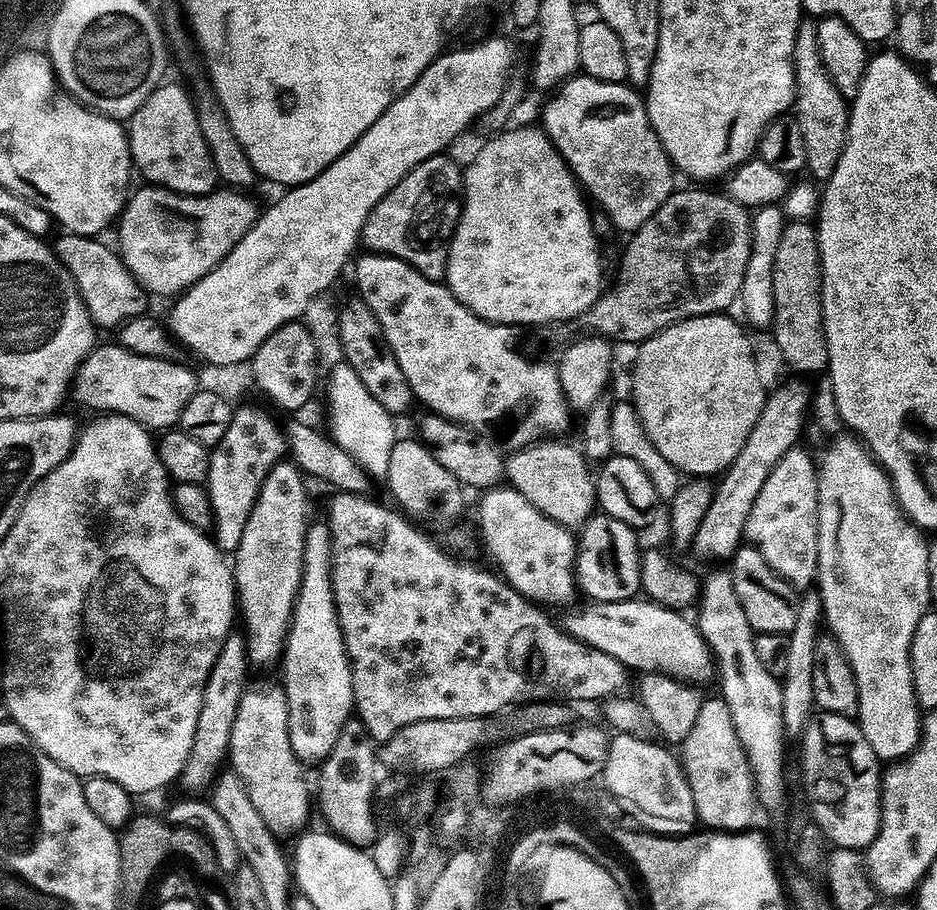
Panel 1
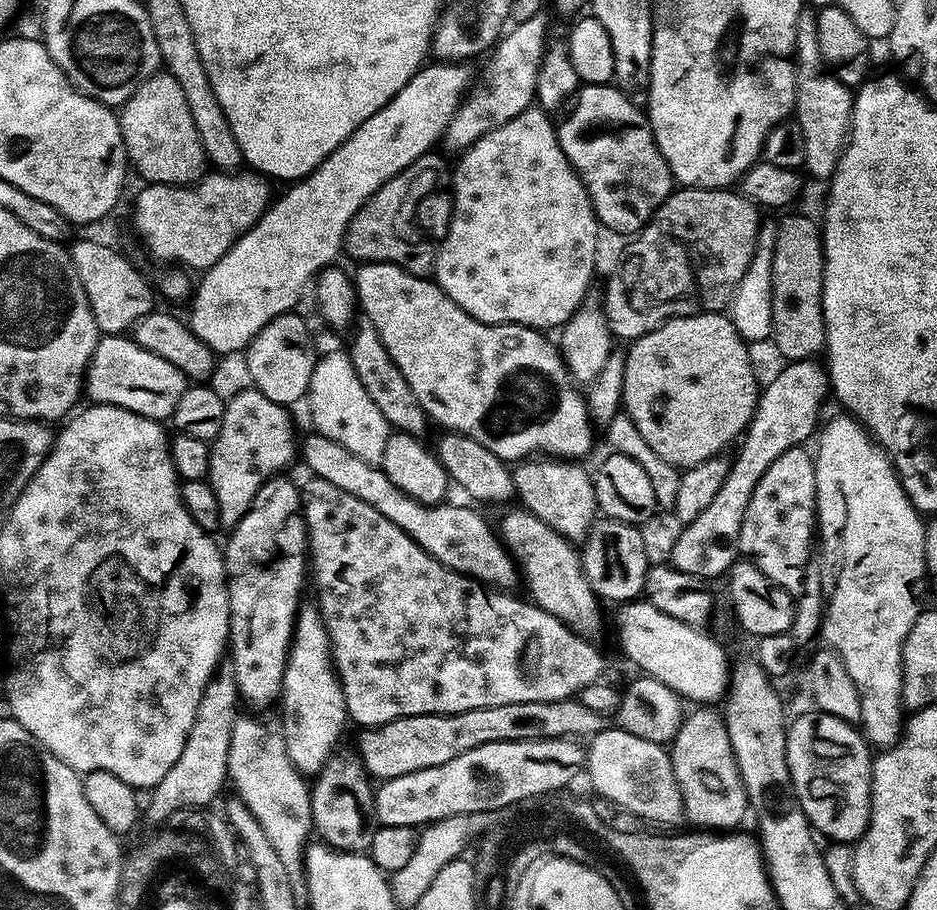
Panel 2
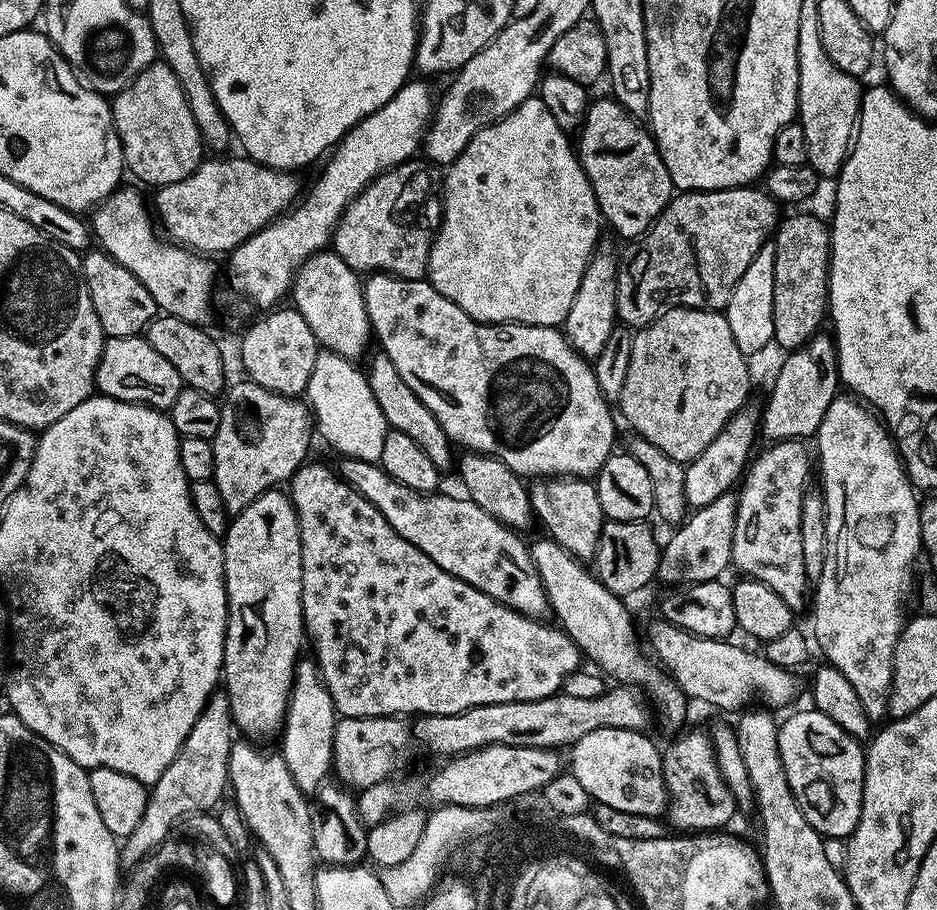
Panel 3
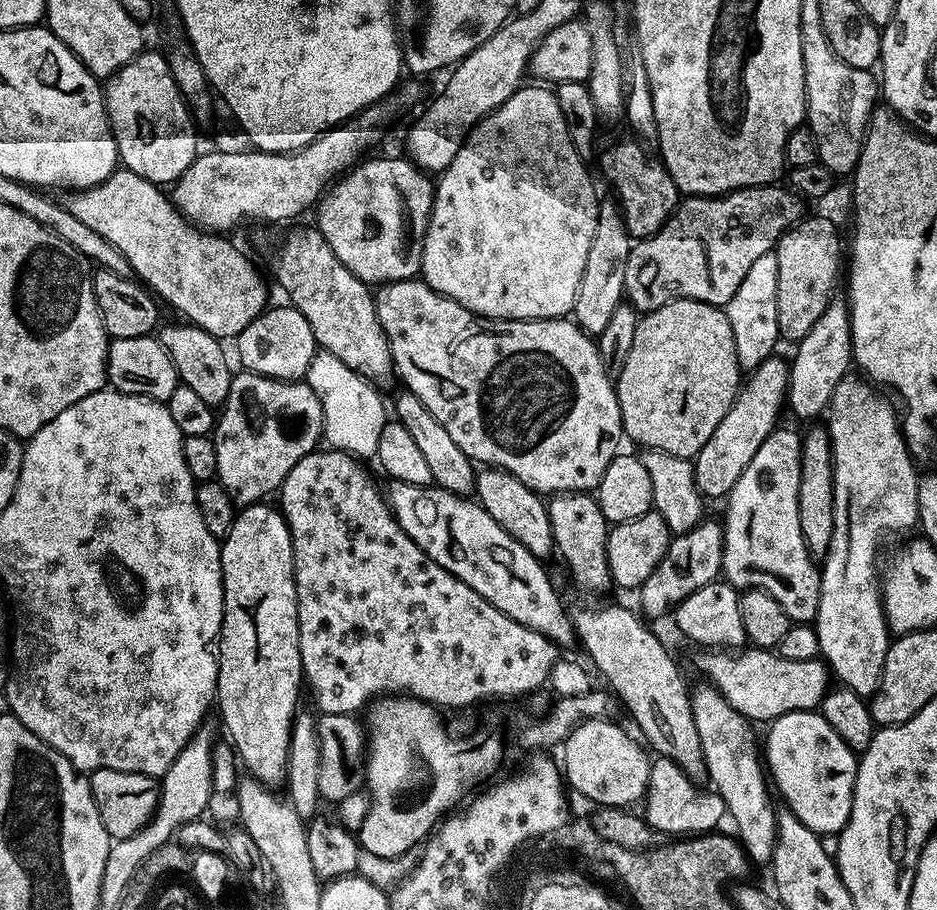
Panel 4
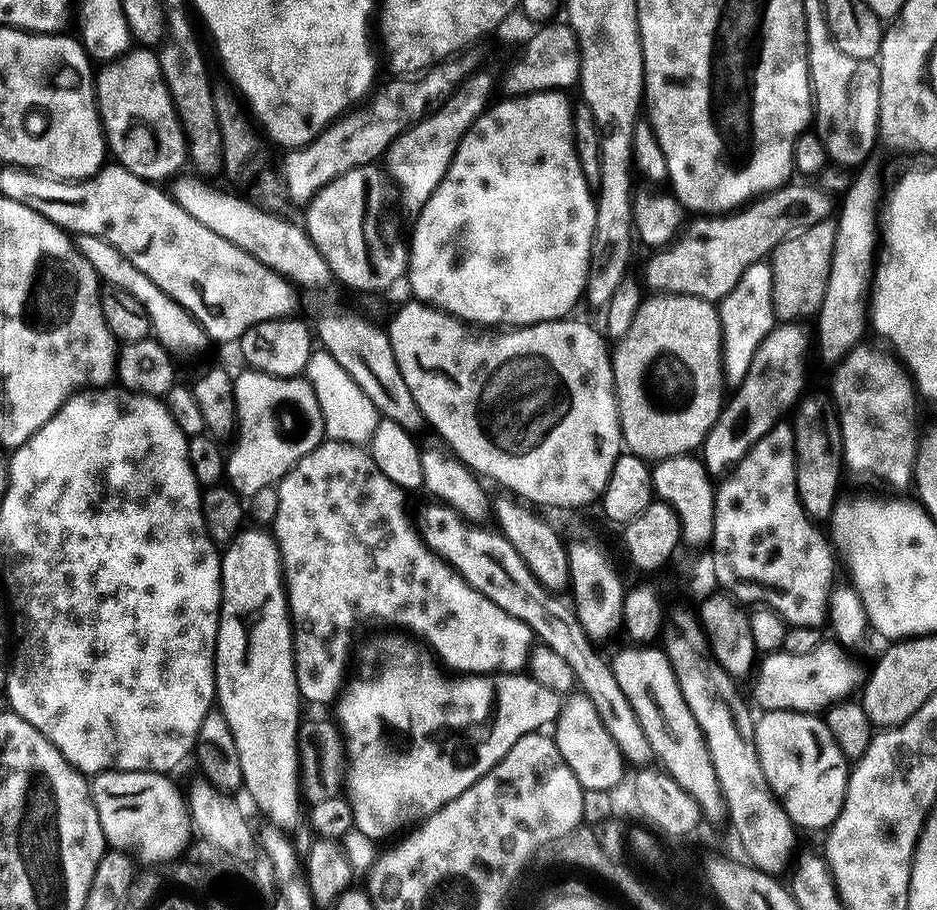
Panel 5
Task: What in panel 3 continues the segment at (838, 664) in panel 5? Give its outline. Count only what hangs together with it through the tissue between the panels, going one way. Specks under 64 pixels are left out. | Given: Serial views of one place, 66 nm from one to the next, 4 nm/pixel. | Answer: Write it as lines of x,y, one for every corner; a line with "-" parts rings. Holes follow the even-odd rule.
656,618
648,628
647,647
650,652
652,647
651,655
655,663
659,664
684,691
685,696
693,701
701,700
702,703
713,704
716,708
743,709
748,706
743,704
750,703
757,696
764,703
761,705
777,710
776,708
790,703
795,698
795,671
774,666
774,662
770,662
768,657
759,651
747,652
736,644
728,643
732,642
727,639
708,640
704,636
695,636
663,618

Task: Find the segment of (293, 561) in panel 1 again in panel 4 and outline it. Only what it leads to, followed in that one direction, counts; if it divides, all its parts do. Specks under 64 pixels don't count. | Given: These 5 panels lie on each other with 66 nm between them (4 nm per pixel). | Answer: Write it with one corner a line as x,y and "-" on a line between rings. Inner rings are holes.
268,502
249,504
236,513
230,534
220,545
224,579
224,621
217,640
218,678
216,706
241,765
253,779
271,788
287,781
289,738
298,712
298,698
304,682
301,648
298,646
298,606
292,565
292,539
284,514

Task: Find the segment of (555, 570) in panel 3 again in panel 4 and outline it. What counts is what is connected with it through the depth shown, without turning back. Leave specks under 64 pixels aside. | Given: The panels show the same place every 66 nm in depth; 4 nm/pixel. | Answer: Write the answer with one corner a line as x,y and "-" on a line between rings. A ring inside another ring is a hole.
620,604
584,608
575,613
574,623
576,639
588,651
591,667
608,679
607,687
618,700
620,695
621,702
628,707
629,714
640,727
639,735
652,743
651,751
675,761
693,780
703,781
706,776
704,755
698,726
694,726
690,684
684,681
675,658
664,649
663,642
630,609

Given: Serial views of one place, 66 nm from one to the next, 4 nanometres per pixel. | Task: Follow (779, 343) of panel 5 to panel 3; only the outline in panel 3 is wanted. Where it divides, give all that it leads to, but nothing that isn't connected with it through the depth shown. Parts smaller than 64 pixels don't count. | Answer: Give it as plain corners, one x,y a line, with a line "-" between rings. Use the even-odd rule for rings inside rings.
745,406
732,416
730,422
718,434
717,438
706,446
698,458
691,460
685,467
684,477
686,500
691,509
701,508
729,492
743,477
752,458
750,454
755,440
758,440
760,414
752,406

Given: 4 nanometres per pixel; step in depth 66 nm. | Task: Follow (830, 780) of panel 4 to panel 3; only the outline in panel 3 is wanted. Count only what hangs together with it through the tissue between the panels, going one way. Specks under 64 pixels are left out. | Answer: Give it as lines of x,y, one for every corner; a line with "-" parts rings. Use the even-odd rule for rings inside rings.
815,710
809,716
796,712
788,716
779,725
778,754
782,760
782,770
786,772
786,782
790,782
790,790
802,810
806,814
806,822
814,826
821,837
839,836
847,838
858,826
858,818
862,814
862,786
864,785
865,749
861,741
855,740
838,722
826,718
826,714

